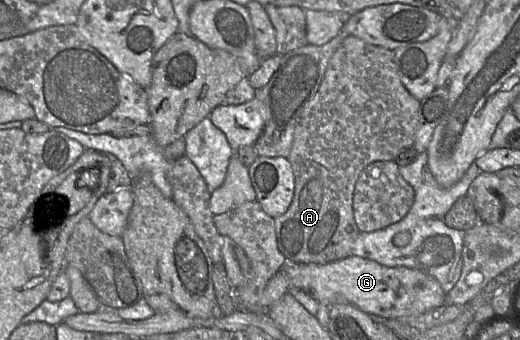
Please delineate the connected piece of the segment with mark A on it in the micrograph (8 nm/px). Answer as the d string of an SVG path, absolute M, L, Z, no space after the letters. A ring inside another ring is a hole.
M347 36L332 55L322 82L313 96L297 117L294 141L287 157L295 178L295 190L288 210L274 219L278 248L289 264L325 264L351 256L353 244L360 231L354 219L353 195L356 181L362 170L376 161L395 161L406 148L413 146L418 130L420 101L404 87L394 61L394 51L370 44L356 36Z

